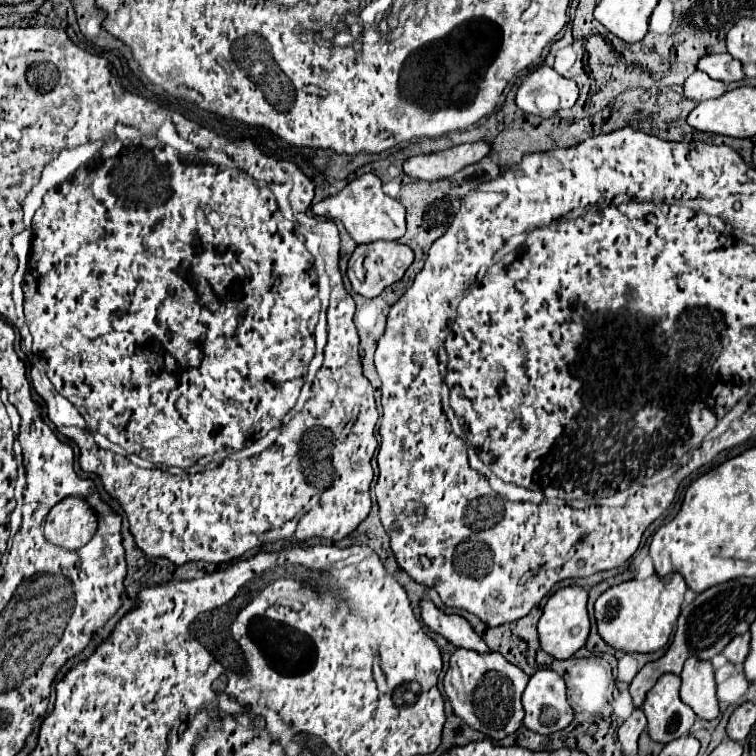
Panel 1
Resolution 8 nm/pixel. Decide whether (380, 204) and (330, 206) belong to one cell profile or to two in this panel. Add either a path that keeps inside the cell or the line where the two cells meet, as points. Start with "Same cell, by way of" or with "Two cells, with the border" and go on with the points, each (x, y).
Same cell, by way of (358, 209), (345, 201)

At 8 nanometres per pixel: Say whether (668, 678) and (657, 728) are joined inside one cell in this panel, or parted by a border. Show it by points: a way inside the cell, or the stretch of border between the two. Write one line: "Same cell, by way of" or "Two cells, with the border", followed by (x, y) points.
Same cell, by way of (662, 703), (660, 719)

